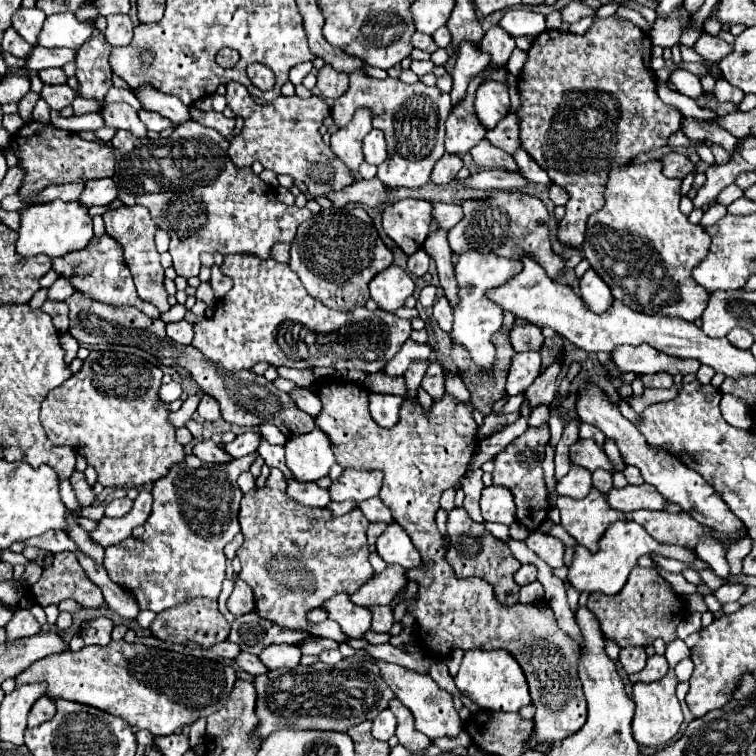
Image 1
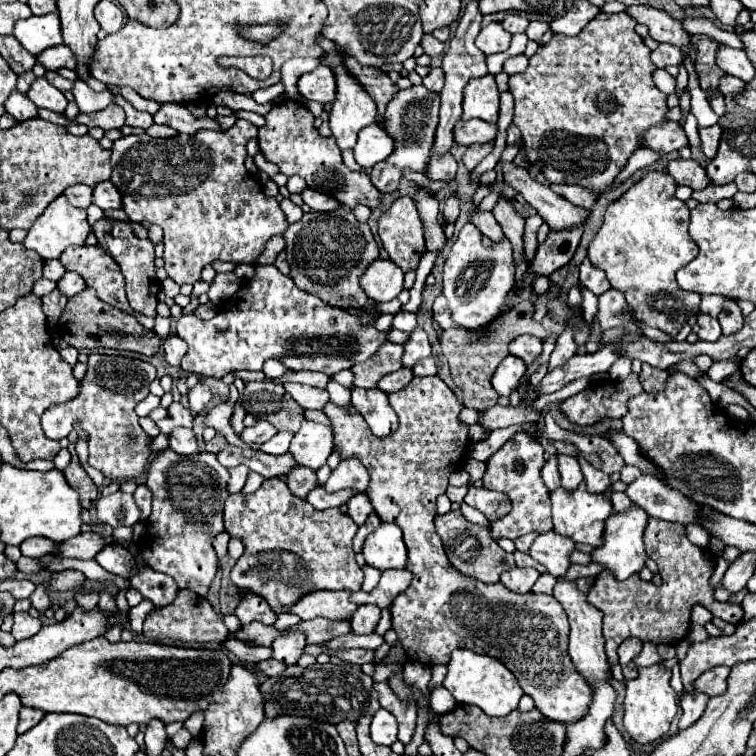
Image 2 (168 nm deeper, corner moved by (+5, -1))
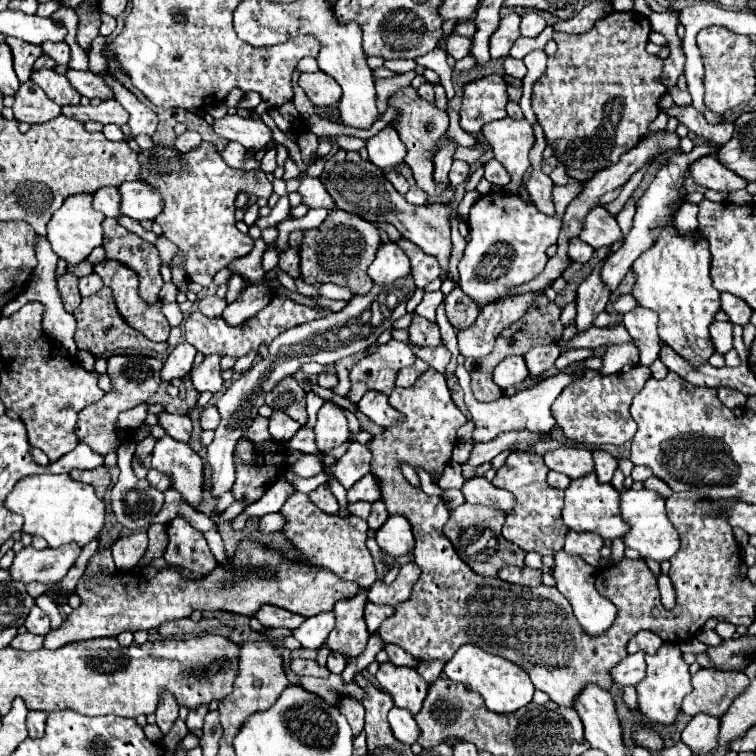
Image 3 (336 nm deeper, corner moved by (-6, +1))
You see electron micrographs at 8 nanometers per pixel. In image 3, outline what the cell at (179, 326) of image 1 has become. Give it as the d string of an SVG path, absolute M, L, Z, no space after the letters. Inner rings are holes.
M180 343L176 345L166 363L164 363L164 369L162 369L162 379L164 381L172 381L172 379L182 379L190 373L190 367L192 367L192 361L196 357L196 349L190 345L190 343Z

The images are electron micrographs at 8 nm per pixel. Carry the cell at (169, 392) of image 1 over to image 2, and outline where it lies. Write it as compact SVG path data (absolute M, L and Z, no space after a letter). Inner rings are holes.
M147 395L141 403L137 403L137 407L135 407L135 413L139 415L139 417L147 417L155 407L159 407L159 397L155 397L155 395Z

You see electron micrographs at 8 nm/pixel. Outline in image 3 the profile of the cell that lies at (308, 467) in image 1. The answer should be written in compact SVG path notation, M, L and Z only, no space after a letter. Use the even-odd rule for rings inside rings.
M324 403L322 409L318 411L318 421L314 425L316 433L316 447L318 451L326 453L338 445L342 445L348 435L348 421L342 413L342 409L334 403Z

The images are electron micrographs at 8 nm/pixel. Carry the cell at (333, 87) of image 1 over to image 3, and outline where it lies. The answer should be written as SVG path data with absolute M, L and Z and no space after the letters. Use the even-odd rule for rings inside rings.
M324 71L316 73L302 73L298 79L298 85L304 89L308 99L320 107L320 105L338 105L342 97L340 85L336 85L336 79L328 77Z

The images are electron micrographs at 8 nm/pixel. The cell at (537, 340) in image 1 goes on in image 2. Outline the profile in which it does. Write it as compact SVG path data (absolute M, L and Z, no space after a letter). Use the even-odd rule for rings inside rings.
M521 335L521 337L517 337L517 339L509 345L509 351L511 351L511 355L523 359L525 365L531 365L531 363L541 355L543 343L541 343L541 339L537 339L537 337Z

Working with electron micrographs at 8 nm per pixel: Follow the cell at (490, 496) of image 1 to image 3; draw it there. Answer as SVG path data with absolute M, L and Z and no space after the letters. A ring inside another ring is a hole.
M484 477L468 479L462 487L462 493L464 493L466 501L472 503L472 505L488 505L488 507L496 507L504 513L510 513L512 505L516 505L512 493L508 493L506 489L494 487Z

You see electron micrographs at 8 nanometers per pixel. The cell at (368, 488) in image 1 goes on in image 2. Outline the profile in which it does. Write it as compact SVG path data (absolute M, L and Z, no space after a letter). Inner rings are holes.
M341 459L339 467L327 479L325 491L333 493L339 489L355 489L363 493L367 485L369 485L369 473L365 471L361 461L359 459Z

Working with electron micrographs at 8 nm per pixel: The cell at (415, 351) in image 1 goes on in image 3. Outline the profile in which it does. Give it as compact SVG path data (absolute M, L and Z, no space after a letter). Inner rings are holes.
M388 341L378 347L376 353L364 357L358 361L350 371L350 401L358 403L366 391L380 391L384 395L390 395L394 389L396 373L402 367L408 367L416 361L416 355L412 353L408 343L400 341Z

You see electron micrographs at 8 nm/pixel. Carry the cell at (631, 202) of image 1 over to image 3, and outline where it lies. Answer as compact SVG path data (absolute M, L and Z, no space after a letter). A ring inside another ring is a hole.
M672 211L668 225L660 231L654 245L640 255L640 261L632 263L636 283L632 297L638 305L654 309L658 313L660 339L676 353L688 359L692 365L702 365L714 353L708 327L714 321L714 313L720 309L720 293L710 279L710 251L698 229L682 235L674 225L676 211Z

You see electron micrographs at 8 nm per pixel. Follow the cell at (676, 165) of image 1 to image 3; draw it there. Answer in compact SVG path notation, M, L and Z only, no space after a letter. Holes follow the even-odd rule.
M714 155L702 157L700 161L692 163L692 167L688 171L700 187L706 187L712 191L730 193L730 191L746 187L746 181L740 175L736 175L734 171L726 169Z

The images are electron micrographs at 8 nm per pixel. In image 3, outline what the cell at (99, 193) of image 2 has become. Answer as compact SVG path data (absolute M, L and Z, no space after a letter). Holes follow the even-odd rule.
M126 181L120 189L120 213L132 219L154 219L160 213L160 193L142 181Z

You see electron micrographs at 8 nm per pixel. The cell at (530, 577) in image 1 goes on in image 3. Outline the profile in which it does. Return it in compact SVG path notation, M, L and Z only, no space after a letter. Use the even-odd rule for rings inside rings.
M506 567L498 573L498 577L506 583L526 585L526 587L536 587L542 583L542 571L530 567Z

